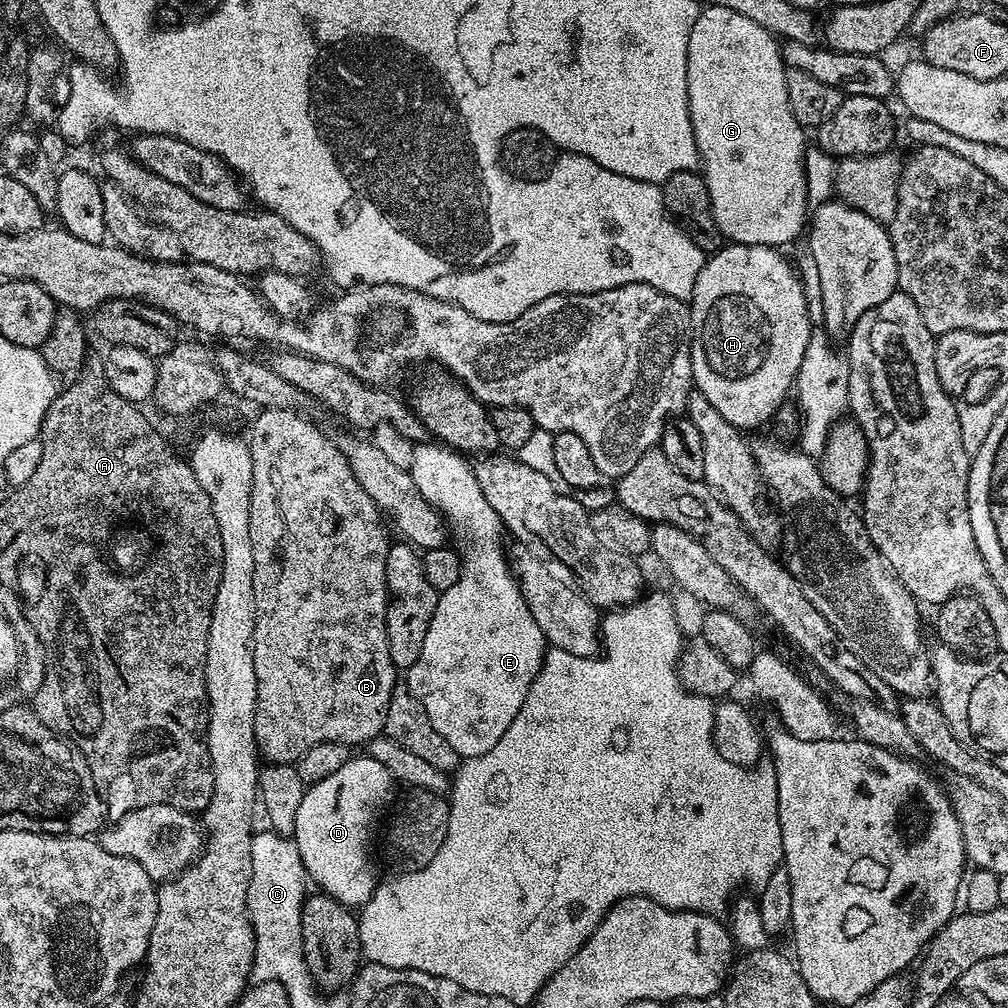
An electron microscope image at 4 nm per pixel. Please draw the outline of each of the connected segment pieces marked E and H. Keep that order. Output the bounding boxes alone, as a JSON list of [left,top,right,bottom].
[[406,442,546,758],[690,243,814,430]]

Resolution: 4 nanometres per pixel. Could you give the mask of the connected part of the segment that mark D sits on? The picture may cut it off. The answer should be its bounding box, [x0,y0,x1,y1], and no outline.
[294,754,392,910]

